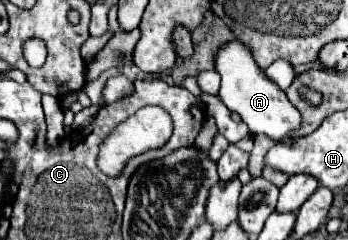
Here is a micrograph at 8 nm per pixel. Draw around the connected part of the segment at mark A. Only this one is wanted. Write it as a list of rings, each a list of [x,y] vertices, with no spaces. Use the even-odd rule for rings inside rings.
[[[241,41],[227,43],[219,49],[215,57],[215,67],[221,75],[219,97],[229,107],[229,111],[241,115],[243,123],[249,127],[253,135],[267,135],[269,139],[285,145],[291,145],[295,141],[291,133],[301,127],[301,113],[291,105],[287,95],[263,75],[263,69],[255,63],[251,51],[243,47]]]

